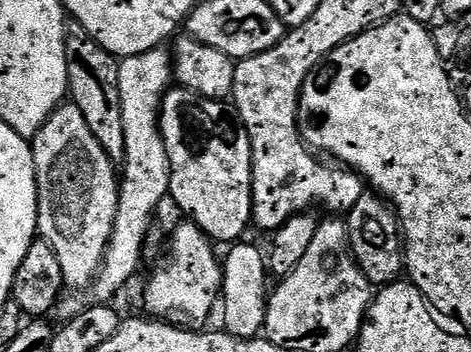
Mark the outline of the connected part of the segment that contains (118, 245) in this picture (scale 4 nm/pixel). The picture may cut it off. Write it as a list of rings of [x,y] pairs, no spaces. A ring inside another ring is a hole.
[[[155,49],[148,53],[140,53],[136,57],[128,57],[118,64],[120,73],[120,107],[124,113],[124,147],[126,162],[120,173],[118,189],[118,216],[114,222],[114,233],[110,238],[110,248],[102,261],[102,269],[98,273],[92,291],[99,295],[99,300],[110,301],[110,298],[133,277],[138,271],[138,262],[142,259],[142,246],[146,243],[146,234],[150,231],[150,222],[158,211],[158,206],[170,193],[170,161],[166,145],[162,140],[160,116],[162,113],[162,97],[172,86],[172,55],[169,50]]]

